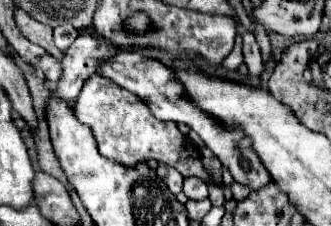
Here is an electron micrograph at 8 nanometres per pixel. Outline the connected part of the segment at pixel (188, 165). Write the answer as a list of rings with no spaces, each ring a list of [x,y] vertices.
[[[96,74],[90,76],[84,82],[84,88],[82,88],[78,100],[74,102],[72,110],[74,110],[74,116],[82,124],[90,126],[102,156],[106,156],[114,162],[120,162],[122,166],[128,166],[128,168],[138,166],[148,160],[156,160],[160,164],[176,168],[184,178],[196,176],[196,178],[204,180],[206,184],[214,182],[214,178],[202,166],[200,150],[196,148],[196,144],[192,140],[190,140],[190,150],[188,150],[188,136],[184,136],[174,122],[162,122],[162,120],[154,118],[150,114],[150,110],[146,110],[144,102],[140,102],[128,90],[114,86],[114,82],[110,82],[108,78],[102,78]]]

